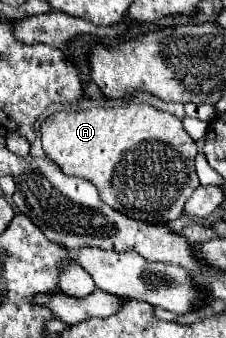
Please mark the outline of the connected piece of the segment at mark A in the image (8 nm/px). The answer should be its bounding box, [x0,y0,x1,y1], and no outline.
[42,102,198,222]

